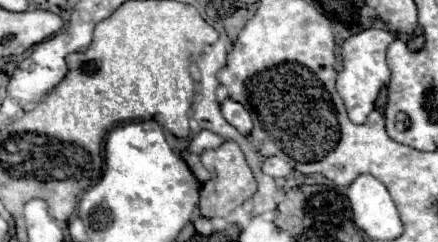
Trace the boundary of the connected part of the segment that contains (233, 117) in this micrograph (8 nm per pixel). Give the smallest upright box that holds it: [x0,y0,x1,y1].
[220,98,252,134]

